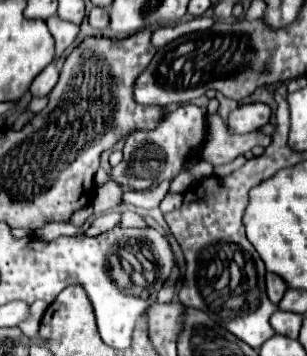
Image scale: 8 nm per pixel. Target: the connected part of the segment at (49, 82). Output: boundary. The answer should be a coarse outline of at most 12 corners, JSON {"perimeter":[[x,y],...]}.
{"perimeter":[[48,64],[30,86],[32,96],[48,96],[58,82],[58,68]]}

